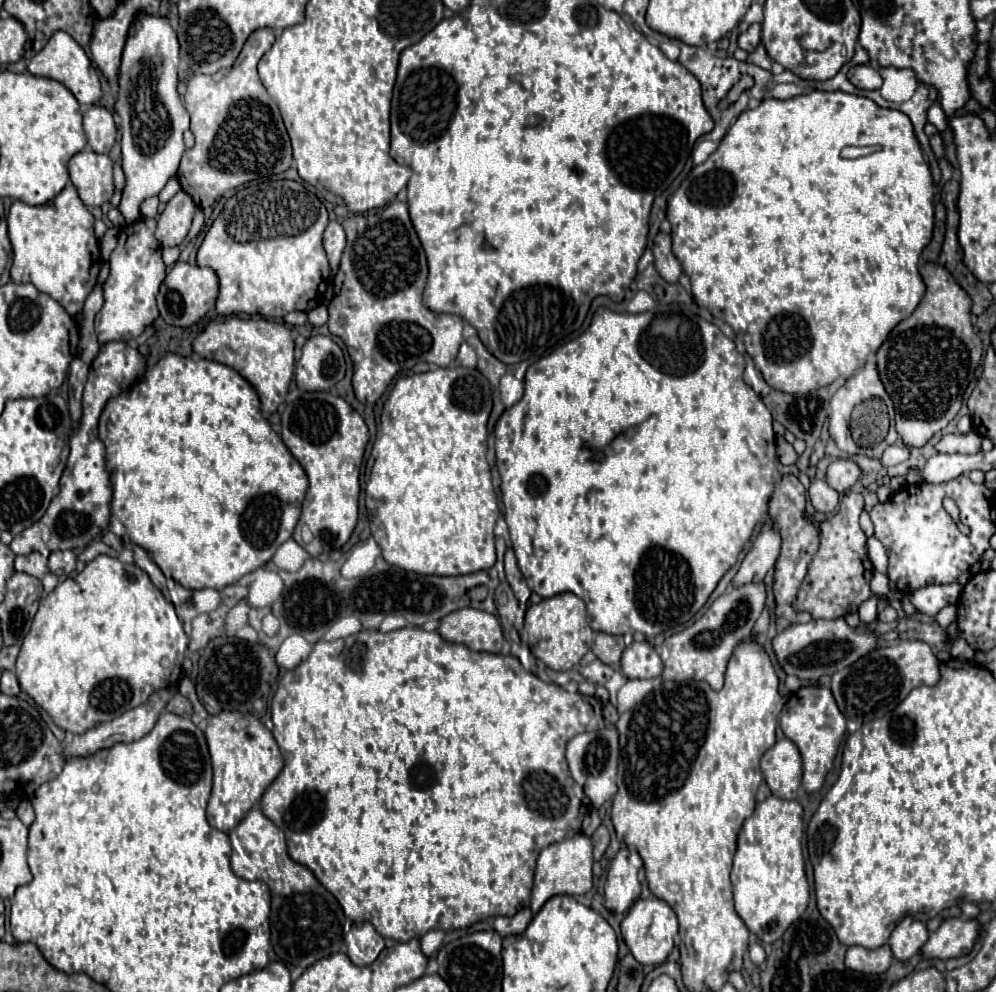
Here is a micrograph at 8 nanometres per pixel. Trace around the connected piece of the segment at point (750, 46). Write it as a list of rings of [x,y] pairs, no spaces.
[[[753,23],[745,33],[739,35],[739,47],[751,53],[761,41],[761,23]]]

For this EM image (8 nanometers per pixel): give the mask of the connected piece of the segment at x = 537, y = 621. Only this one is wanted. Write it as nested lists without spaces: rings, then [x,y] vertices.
[[[561,593],[531,605],[525,613],[525,629],[529,633],[531,653],[555,671],[567,671],[577,665],[581,657],[591,649],[595,639],[595,631],[587,623],[585,603],[573,593]]]

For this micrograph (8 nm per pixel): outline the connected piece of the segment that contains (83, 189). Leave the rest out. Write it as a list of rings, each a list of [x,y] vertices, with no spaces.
[[[83,149],[69,159],[67,169],[85,207],[101,207],[113,197],[113,161],[109,155]]]

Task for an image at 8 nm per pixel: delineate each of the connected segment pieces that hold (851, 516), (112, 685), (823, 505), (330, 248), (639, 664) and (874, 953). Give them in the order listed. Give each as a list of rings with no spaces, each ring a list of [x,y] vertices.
[[[847,491],[841,499],[839,511],[819,523],[821,529],[821,545],[815,553],[809,573],[801,583],[797,595],[797,609],[811,613],[813,619],[837,619],[849,613],[855,613],[863,601],[867,601],[873,593],[869,589],[869,581],[873,577],[873,565],[867,557],[865,533],[859,527],[859,515],[863,511],[863,495]]]
[[[99,555],[97,559],[93,559],[91,563],[85,565],[85,569],[77,575],[77,577],[69,577],[65,579],[61,585],[57,585],[47,597],[41,599],[39,603],[39,611],[33,619],[33,625],[31,625],[31,631],[27,633],[23,645],[21,645],[21,651],[19,651],[19,657],[17,657],[17,679],[19,679],[19,685],[21,689],[39,705],[43,707],[53,723],[63,729],[63,731],[71,731],[71,733],[85,733],[89,731],[91,727],[95,727],[97,723],[105,723],[105,721],[111,721],[119,715],[123,715],[125,711],[129,711],[131,707],[139,707],[141,703],[145,703],[145,699],[153,693],[153,691],[159,691],[159,689],[167,688],[170,686],[176,686],[180,682],[182,677],[182,664],[185,659],[185,649],[187,649],[187,635],[183,631],[183,623],[179,621],[179,617],[175,615],[175,607],[173,603],[169,603],[161,591],[157,591],[157,587],[151,583],[149,575],[139,569],[137,565],[127,565],[127,563],[121,563],[119,559],[115,557],[109,557],[109,555]]]
[[[813,479],[809,487],[809,499],[819,513],[831,513],[835,511],[839,503],[839,493],[833,491],[823,479]]]
[[[331,221],[325,229],[325,235],[323,235],[323,247],[327,251],[327,257],[329,257],[329,265],[331,265],[331,273],[337,273],[337,267],[339,267],[339,259],[341,259],[341,253],[345,249],[345,231],[343,227],[339,225],[339,221]]]
[[[633,641],[623,653],[625,653],[625,669],[621,657],[621,671],[625,671],[629,679],[653,679],[661,675],[663,671],[661,657],[647,641]]]
[[[889,945],[877,947],[877,949],[865,949],[865,947],[849,947],[845,955],[845,965],[853,971],[861,973],[883,973],[893,961],[893,953]]]

